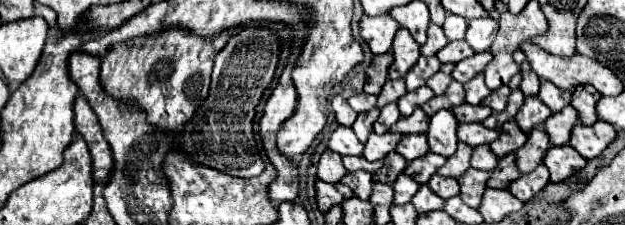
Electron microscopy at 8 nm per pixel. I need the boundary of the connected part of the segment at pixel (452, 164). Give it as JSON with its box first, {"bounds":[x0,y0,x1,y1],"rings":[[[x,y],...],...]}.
{"bounds":[437,143,473,179],"rings":[[[459,143],[457,147],[457,153],[453,157],[447,159],[447,163],[437,171],[439,175],[443,177],[453,177],[453,179],[459,179],[469,167],[471,167],[471,153],[473,153],[473,147],[471,145],[465,145],[465,143]]]}

